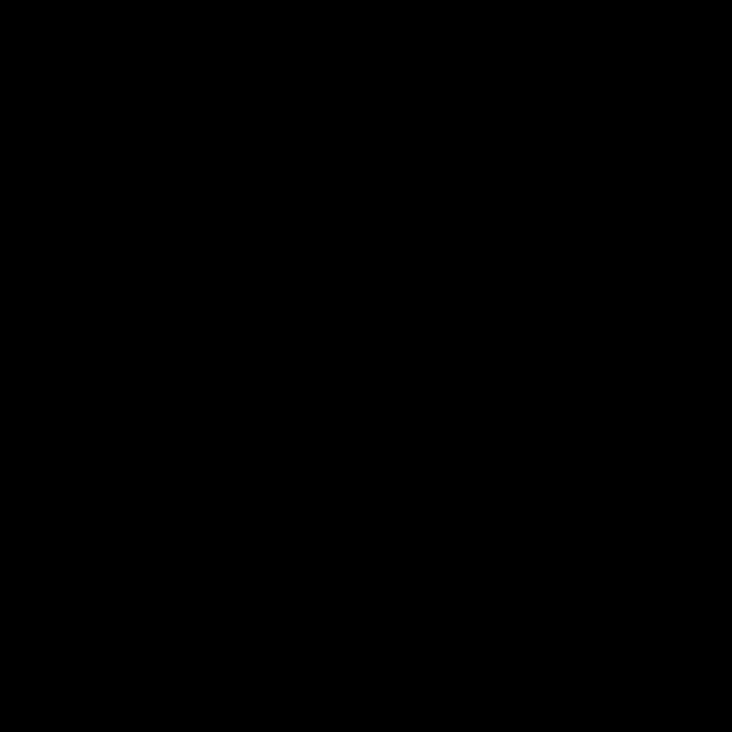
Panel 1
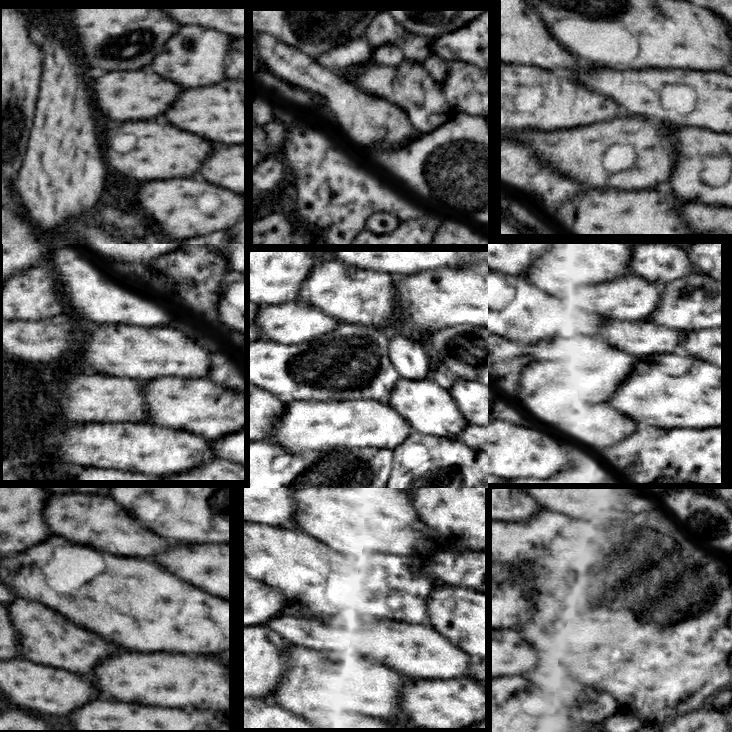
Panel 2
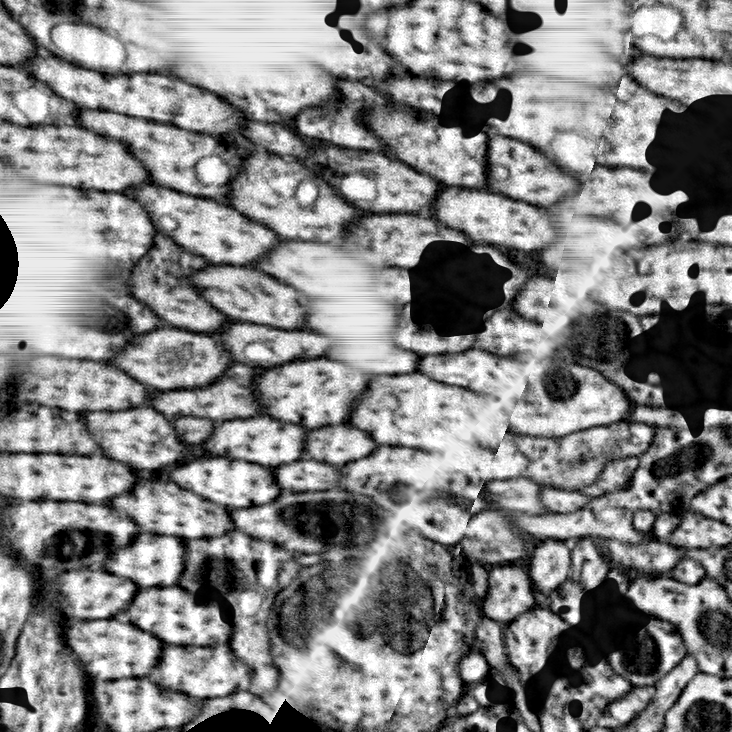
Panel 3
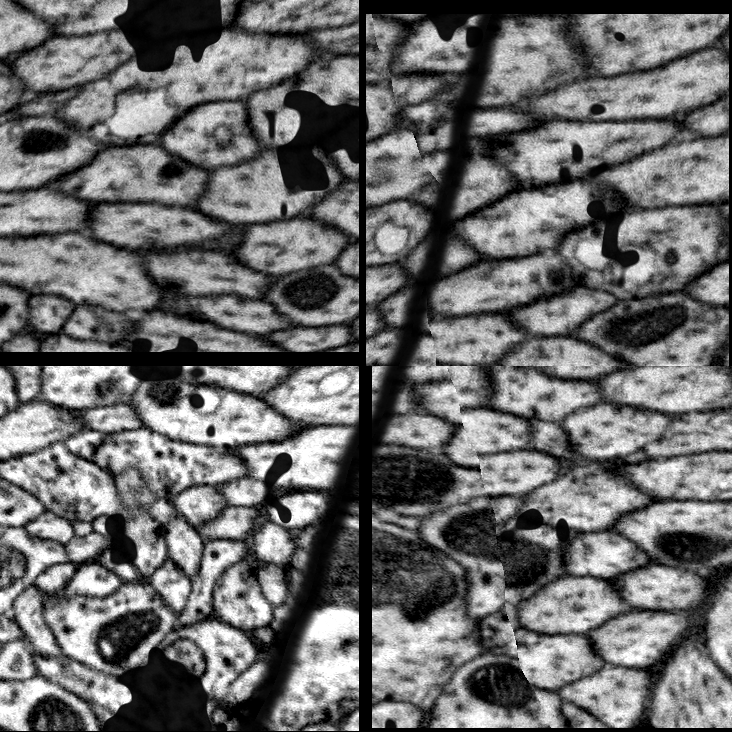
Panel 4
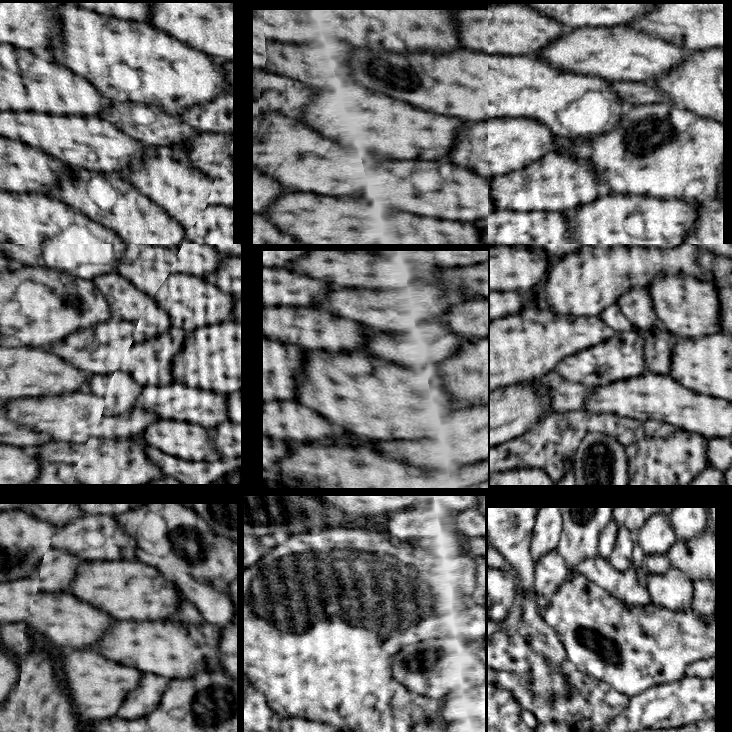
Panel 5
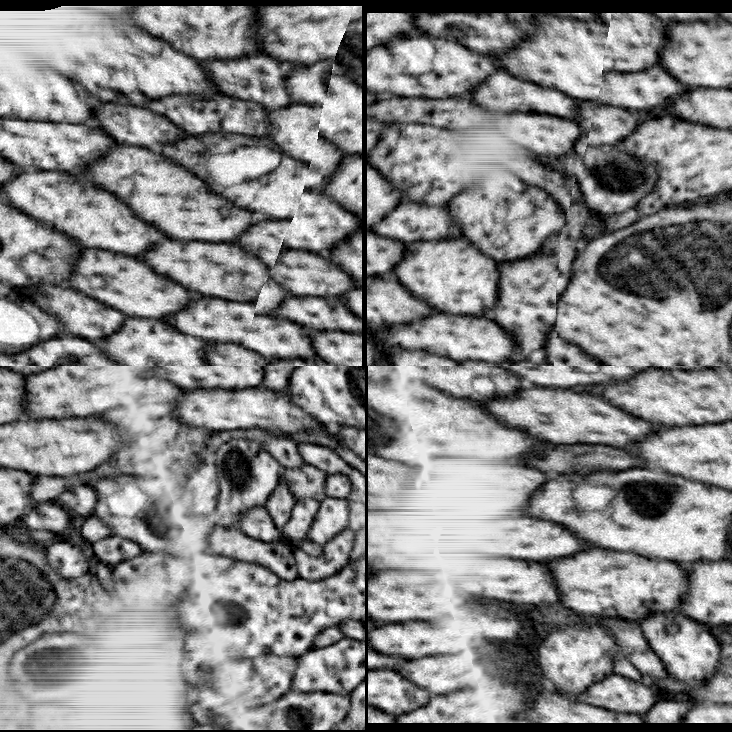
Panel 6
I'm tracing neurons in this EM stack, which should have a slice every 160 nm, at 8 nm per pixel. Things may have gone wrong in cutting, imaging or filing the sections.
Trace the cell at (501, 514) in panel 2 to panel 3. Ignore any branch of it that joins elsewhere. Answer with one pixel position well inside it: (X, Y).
(162, 508)

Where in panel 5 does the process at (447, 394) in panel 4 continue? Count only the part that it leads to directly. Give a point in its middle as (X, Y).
(201, 407)

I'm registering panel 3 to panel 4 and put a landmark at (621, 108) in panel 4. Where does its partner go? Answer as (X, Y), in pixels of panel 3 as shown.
(91, 95)

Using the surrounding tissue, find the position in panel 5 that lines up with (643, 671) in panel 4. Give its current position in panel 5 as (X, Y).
(90, 654)

